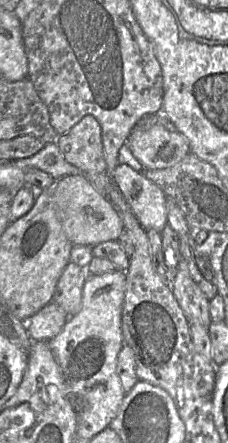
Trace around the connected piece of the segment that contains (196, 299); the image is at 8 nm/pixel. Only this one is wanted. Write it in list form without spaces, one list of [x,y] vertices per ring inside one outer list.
[[[182,258],[174,280],[169,283],[181,309],[191,323],[199,323],[207,328],[211,324],[209,299],[191,278],[187,262]]]

